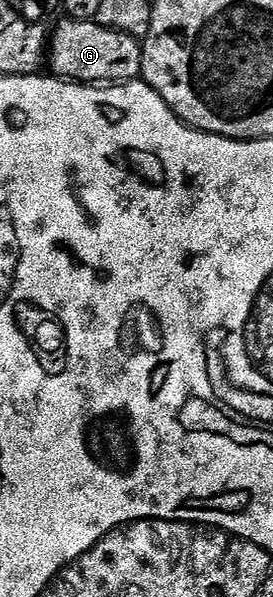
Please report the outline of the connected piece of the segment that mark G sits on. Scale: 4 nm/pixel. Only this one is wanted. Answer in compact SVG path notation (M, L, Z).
M63 20L49 38L49 70L54 77L84 84L133 82L143 72L143 44L140 39L105 28L95 20Z

